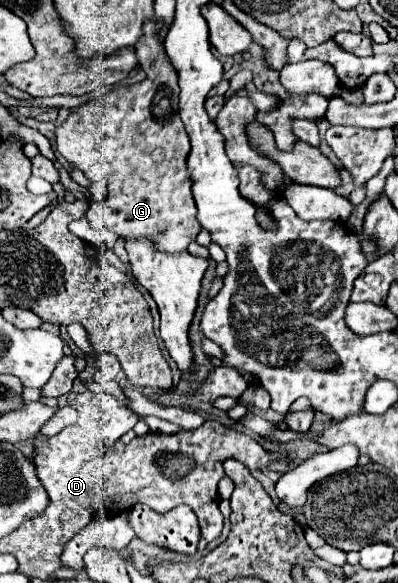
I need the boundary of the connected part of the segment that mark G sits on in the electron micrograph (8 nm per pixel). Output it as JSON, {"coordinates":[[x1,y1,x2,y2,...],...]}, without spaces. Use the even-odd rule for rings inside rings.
{"coordinates":[[145,23,143,37,135,45,137,63,147,73,145,81,129,85,129,87,117,87,111,93,107,93,103,99,89,101,69,115,69,119,57,129,55,141,57,151,83,175,95,183,99,179,107,181,109,195,101,203,101,213,105,225,119,233,123,239,137,239,147,237,155,243,155,249,161,249,163,253,179,253,185,251,189,243,193,243,201,231,201,225,197,221,197,209,191,195,191,177,185,169,187,155,189,155,189,137,185,133,185,127,179,117,179,85,177,85,177,73,169,67,169,57,163,51,163,45,159,43,159,35,155,33,155,25]]}

